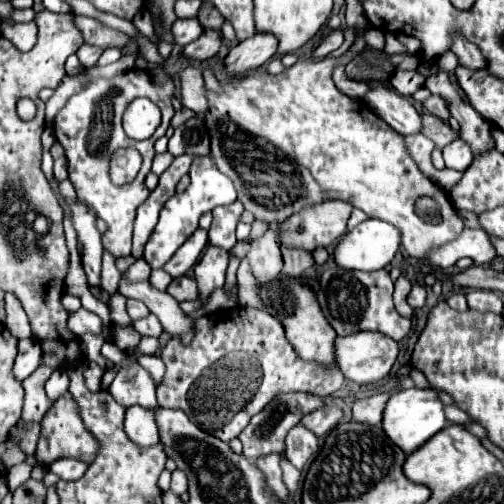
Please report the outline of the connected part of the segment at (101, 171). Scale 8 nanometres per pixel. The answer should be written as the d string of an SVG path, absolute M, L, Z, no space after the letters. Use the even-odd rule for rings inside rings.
M124 72L114 78L98 78L98 80L90 82L82 92L68 98L66 106L58 112L58 116L54 120L54 136L66 150L68 174L76 188L78 200L84 200L86 204L90 204L96 210L98 218L102 218L108 224L108 232L102 236L102 240L104 240L104 248L108 248L116 258L130 254L136 208L150 194L150 190L144 186L144 178L150 172L152 158L156 154L154 142L166 134L170 120L174 116L174 108L170 102L172 94L174 94L174 82L170 76L162 86L156 86L152 76L148 76L144 72ZM140 96L150 98L154 104L158 104L158 108L162 112L162 122L148 140L132 140L126 136L126 132L122 128L122 114L124 114L126 106L134 98L140 98ZM126 146L132 146L142 154L142 158L144 158L142 170L138 172L138 176L132 184L114 186L108 178L108 160L116 148L126 148Z

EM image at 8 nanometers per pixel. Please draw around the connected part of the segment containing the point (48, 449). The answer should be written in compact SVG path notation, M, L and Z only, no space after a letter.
M66 392L64 396L60 396L54 406L46 412L44 420L42 420L42 436L38 440L38 448L36 448L36 456L38 456L38 464L40 466L50 466L54 460L62 458L62 456L74 456L74 458L82 458L84 462L92 462L98 454L98 446L96 446L96 438L92 436L92 432L84 426L80 414L78 414L78 404L74 402L72 394Z

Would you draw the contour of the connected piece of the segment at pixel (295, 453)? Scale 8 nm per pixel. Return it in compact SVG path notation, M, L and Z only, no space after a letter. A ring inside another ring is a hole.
M296 424L288 436L286 436L286 456L288 460L302 470L302 466L308 462L308 458L318 450L318 436L304 428L302 424Z

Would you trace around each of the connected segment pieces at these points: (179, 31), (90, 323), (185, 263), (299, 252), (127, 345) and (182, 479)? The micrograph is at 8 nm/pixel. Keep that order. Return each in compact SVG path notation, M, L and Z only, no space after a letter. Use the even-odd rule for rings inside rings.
M178 18L172 24L172 32L174 32L176 44L184 46L184 44L190 44L190 42L198 40L198 36L204 32L204 28L200 26L198 18Z
M78 308L76 312L70 312L68 316L68 330L76 336L82 336L86 332L92 332L92 334L98 334L102 330L102 320L88 312L86 308Z
M198 228L198 230L176 250L176 254L172 256L172 260L164 266L164 270L166 270L170 276L174 276L174 278L186 274L186 272L196 264L196 260L198 260L200 252L204 250L206 244L208 244L208 232L202 230L202 228Z
M284 246L282 248L282 256L284 256L284 270L282 274L284 276L290 276L290 278L300 278L310 266L314 266L314 260L312 260L312 254L302 250L302 248L288 248Z
M112 326L114 330L114 344L122 350L122 352L128 352L128 350L134 350L140 342L140 334L134 330L134 326Z
M180 470L172 472L172 486L170 486L170 490L174 494L178 494L178 496L182 496L188 490L188 478L186 478L184 472L180 472Z

